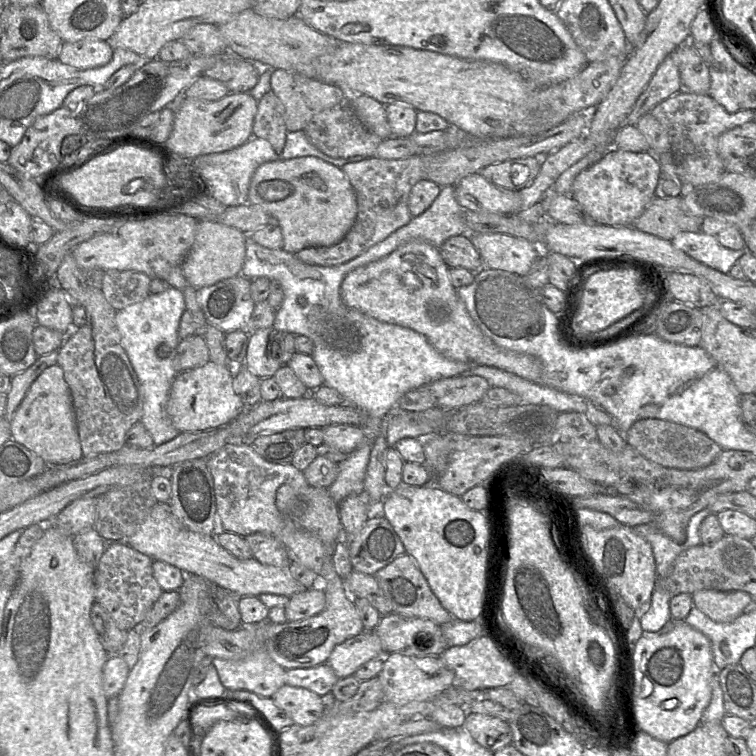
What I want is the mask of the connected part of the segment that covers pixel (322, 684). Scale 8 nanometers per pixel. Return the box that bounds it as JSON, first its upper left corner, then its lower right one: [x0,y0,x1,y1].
[285,663,338,700]

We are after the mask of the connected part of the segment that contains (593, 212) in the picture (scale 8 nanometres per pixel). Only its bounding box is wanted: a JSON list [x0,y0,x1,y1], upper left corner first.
[570,149,662,225]

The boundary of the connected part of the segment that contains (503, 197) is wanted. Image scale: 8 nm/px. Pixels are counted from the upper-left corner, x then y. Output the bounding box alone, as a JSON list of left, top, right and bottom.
[454,172,521,215]

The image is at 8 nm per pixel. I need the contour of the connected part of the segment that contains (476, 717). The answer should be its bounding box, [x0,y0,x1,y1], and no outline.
[462,712,512,753]

